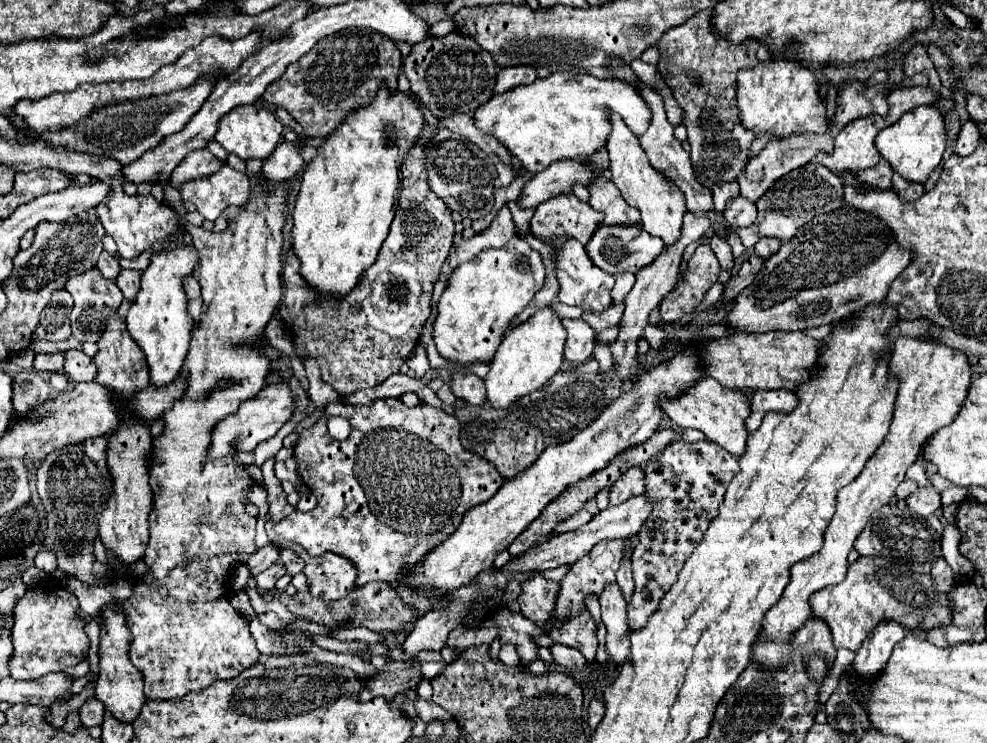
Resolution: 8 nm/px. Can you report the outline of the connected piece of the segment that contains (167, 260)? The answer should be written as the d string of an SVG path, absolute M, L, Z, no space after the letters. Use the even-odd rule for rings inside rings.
M179 246L169 254L153 254L149 268L141 276L141 290L129 308L125 320L127 330L145 354L153 386L171 384L187 356L193 320L187 314L187 296L181 282L187 274L193 272L197 260L199 258L195 256L195 248L191 246Z

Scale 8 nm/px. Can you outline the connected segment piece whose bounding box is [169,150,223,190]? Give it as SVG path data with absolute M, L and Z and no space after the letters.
M209 150L191 152L191 156L187 156L187 160L183 160L183 164L179 164L179 168L175 168L175 176L171 176L169 182L173 188L179 190L185 182L203 178L203 176L211 176L221 166L223 166L223 162L219 162Z

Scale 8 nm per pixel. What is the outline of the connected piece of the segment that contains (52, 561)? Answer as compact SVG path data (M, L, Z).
M41 548L35 556L35 566L47 574L51 574L55 568L57 568L57 556L53 550L49 548Z

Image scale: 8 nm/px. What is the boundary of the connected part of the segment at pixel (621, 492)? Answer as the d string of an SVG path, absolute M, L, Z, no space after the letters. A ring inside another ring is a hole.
M635 466L629 468L613 486L611 486L611 494L609 494L609 502L611 506L619 506L623 502L627 502L633 496L639 496L645 492L645 474L643 468Z

